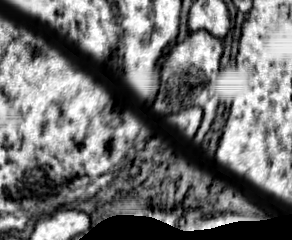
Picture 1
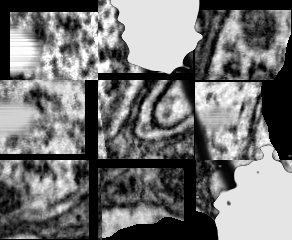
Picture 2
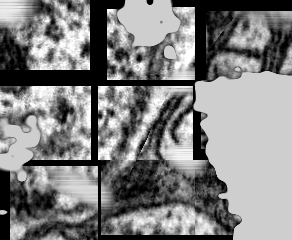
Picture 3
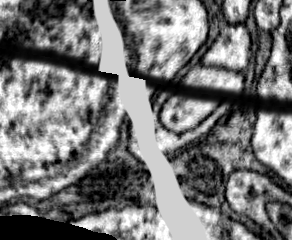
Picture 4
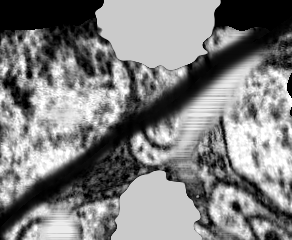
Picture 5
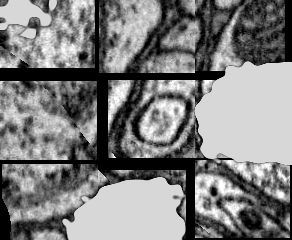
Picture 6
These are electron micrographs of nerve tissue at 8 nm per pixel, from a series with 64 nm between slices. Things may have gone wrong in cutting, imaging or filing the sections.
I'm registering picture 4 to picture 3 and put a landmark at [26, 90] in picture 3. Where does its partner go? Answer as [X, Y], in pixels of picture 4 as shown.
[3, 68]

